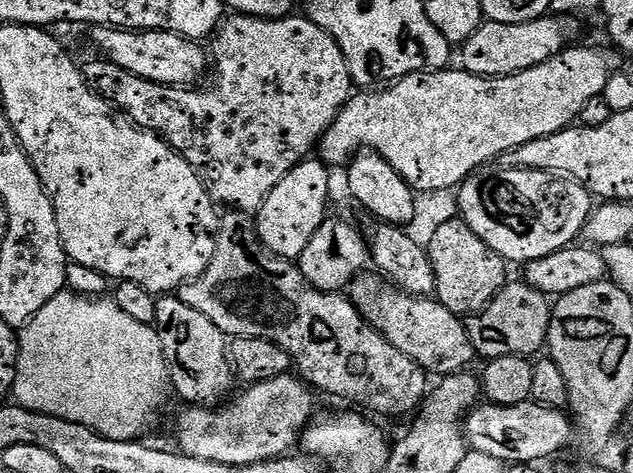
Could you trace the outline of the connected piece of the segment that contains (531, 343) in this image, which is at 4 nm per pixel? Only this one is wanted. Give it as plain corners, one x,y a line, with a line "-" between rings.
509,281
477,315
467,316
466,326
472,348
484,361
511,355
539,356
545,350
548,341
552,309
553,304
549,296
535,291
523,281

